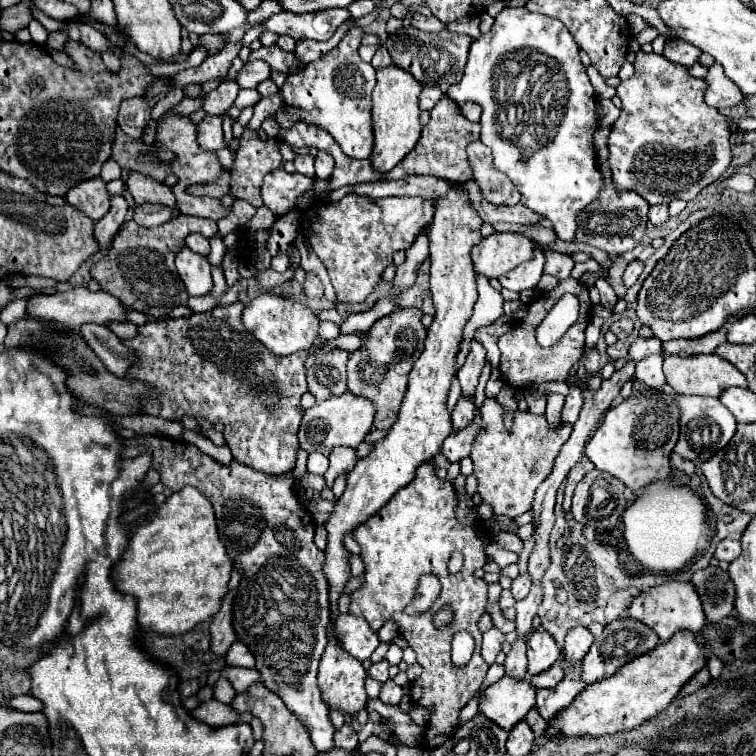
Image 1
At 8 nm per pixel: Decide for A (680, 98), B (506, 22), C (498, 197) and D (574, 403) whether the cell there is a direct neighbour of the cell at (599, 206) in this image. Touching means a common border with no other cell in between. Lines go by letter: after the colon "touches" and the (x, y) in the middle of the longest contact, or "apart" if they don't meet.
A: touches (629, 192)
B: touches (586, 208)
C: apart
D: apart

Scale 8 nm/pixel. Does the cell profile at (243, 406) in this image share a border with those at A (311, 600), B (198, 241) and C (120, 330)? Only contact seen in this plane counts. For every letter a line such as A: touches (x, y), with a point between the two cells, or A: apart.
A: touches (261, 471)
B: apart
C: touches (133, 336)

